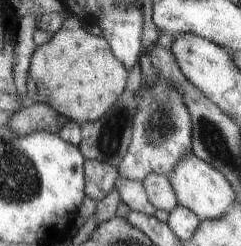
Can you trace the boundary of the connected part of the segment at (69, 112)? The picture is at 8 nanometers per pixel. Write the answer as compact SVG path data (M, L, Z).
M77 16L65 19L61 29L54 33L48 42L36 46L30 59L29 71L27 71L29 102L44 103L67 120L78 124L97 121L105 115L115 105L119 95L125 91L129 75L125 65L115 59L109 42L104 37L88 33L85 26L86 24Z

